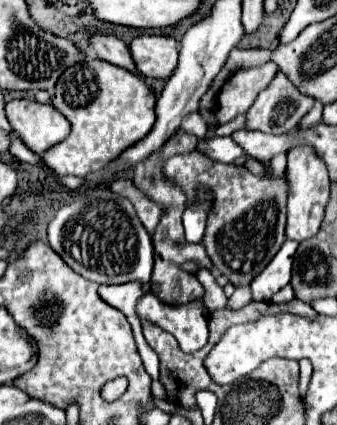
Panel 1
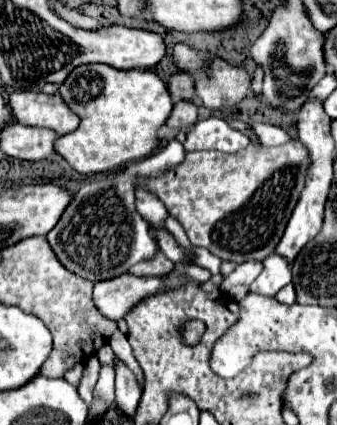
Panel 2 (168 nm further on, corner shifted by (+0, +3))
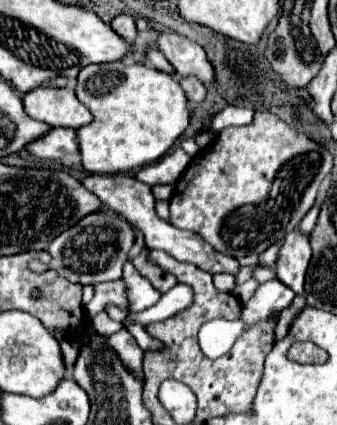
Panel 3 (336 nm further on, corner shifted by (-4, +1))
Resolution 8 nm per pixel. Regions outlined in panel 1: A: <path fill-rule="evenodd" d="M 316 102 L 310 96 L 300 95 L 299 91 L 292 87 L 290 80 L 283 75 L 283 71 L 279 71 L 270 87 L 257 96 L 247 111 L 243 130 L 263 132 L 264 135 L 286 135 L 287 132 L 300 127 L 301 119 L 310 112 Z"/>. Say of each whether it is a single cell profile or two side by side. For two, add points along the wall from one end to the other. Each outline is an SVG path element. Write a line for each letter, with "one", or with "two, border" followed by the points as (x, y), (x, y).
A: one

